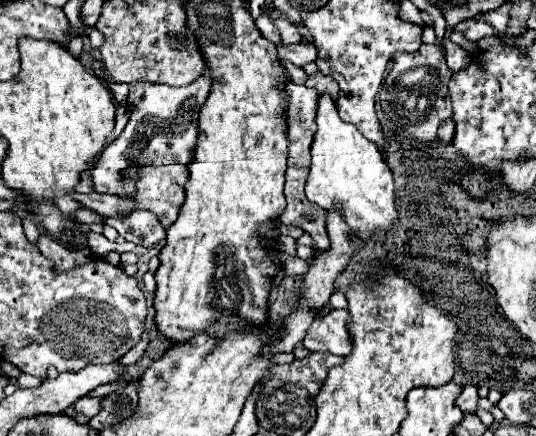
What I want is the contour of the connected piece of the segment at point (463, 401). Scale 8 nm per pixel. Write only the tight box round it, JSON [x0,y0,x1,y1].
[455,386,479,414]

